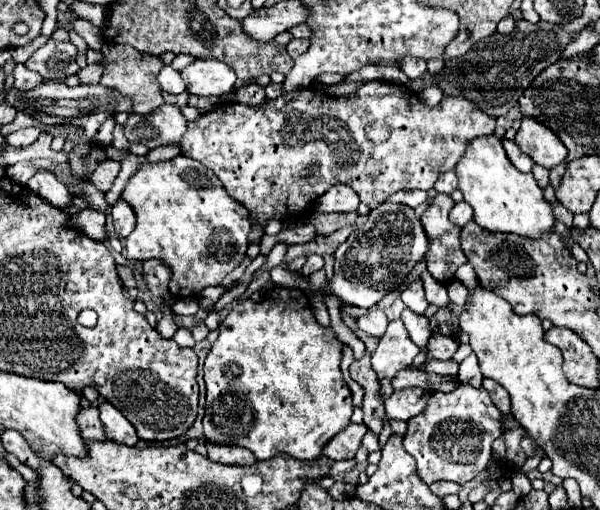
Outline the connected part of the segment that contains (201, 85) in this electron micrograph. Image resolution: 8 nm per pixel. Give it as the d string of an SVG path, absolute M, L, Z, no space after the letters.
M195 60L185 70L181 78L187 84L187 92L195 96L223 96L233 90L235 72L219 60Z

